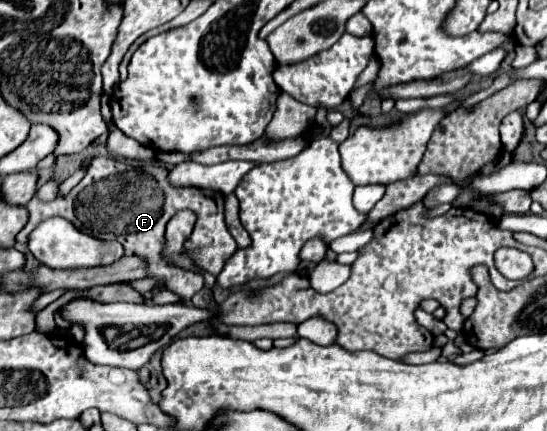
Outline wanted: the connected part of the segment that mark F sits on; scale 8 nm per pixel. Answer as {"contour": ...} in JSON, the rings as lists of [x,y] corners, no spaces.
{"contour":[[[111,156],[93,158],[85,178],[67,196],[49,202],[39,200],[37,196],[31,198],[31,202],[27,204],[29,220],[25,228],[17,234],[17,242],[25,244],[39,222],[53,216],[61,216],[85,234],[105,240],[113,238],[121,242],[125,254],[137,254],[141,258],[147,258],[147,262],[151,262],[151,278],[163,282],[163,288],[177,292],[181,296],[181,302],[187,304],[193,295],[203,288],[202,275],[193,270],[183,270],[173,264],[167,264],[161,256],[165,248],[165,226],[175,216],[175,212],[189,208],[197,214],[195,230],[185,240],[183,248],[189,250],[197,266],[211,272],[213,276],[217,276],[219,270],[223,270],[225,262],[231,258],[231,254],[235,254],[237,244],[223,220],[223,194],[203,188],[175,188],[165,178],[165,166],[157,164],[159,162],[115,160]]]}

